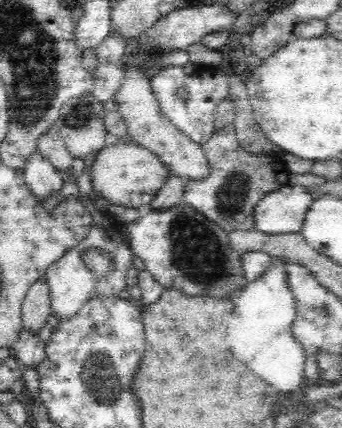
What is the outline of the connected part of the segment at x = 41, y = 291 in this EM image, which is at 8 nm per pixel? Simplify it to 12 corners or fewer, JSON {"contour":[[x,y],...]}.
{"contour":[[45,276],[31,285],[22,327],[38,335],[52,314]]}

